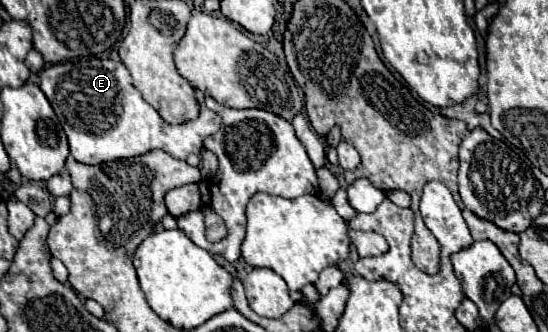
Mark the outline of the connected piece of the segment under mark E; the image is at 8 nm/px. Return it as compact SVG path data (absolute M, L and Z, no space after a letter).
M79 58L63 64L45 66L39 72L39 86L51 102L69 140L71 156L81 164L103 164L109 160L141 156L149 150L163 150L173 158L185 160L189 154L201 154L203 140L221 126L219 114L205 106L205 92L195 88L199 116L181 124L167 124L159 112L143 100L131 84L131 74L121 62L101 58Z

